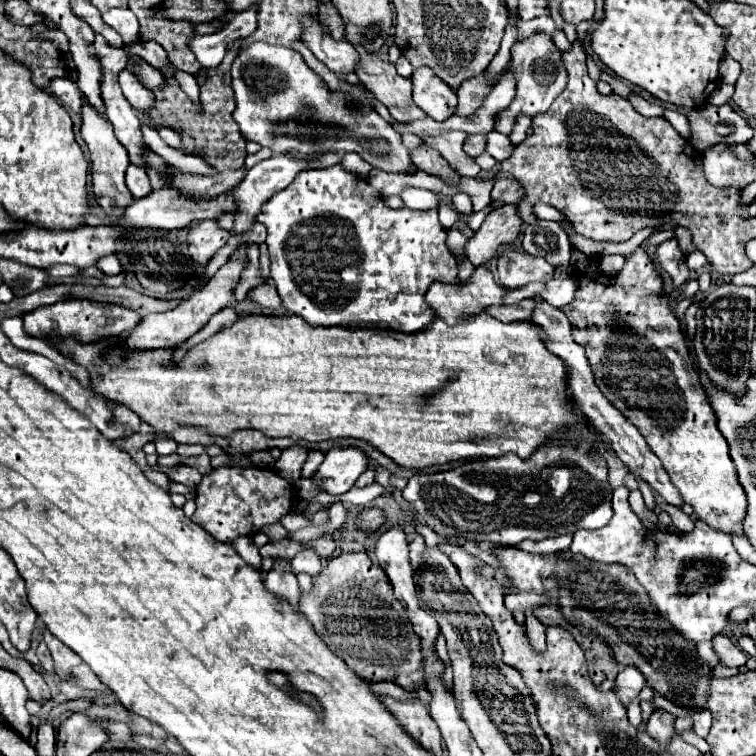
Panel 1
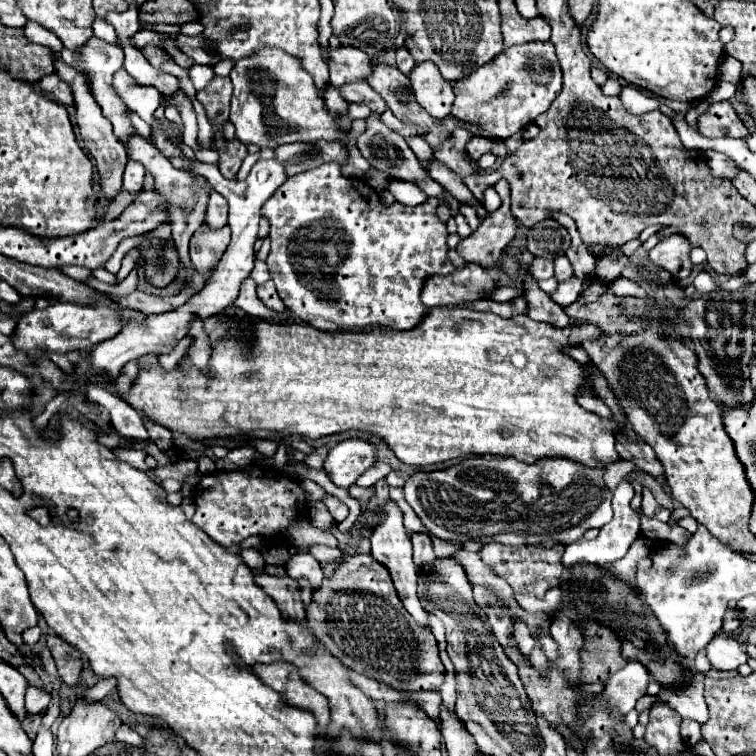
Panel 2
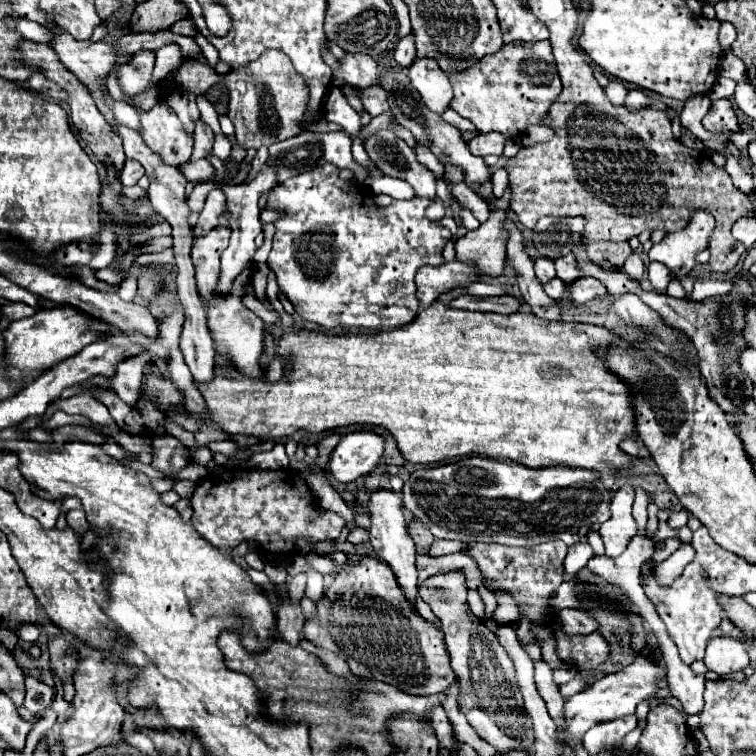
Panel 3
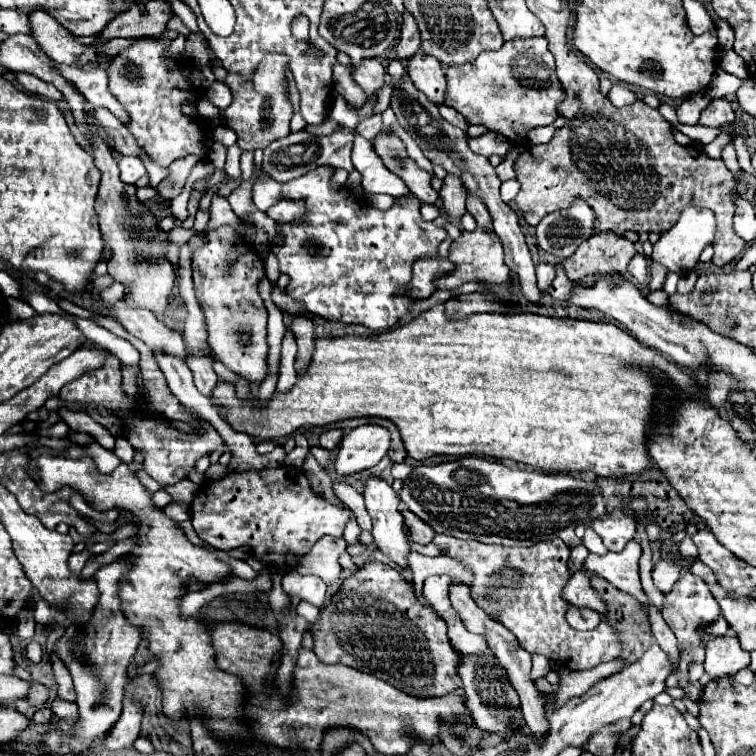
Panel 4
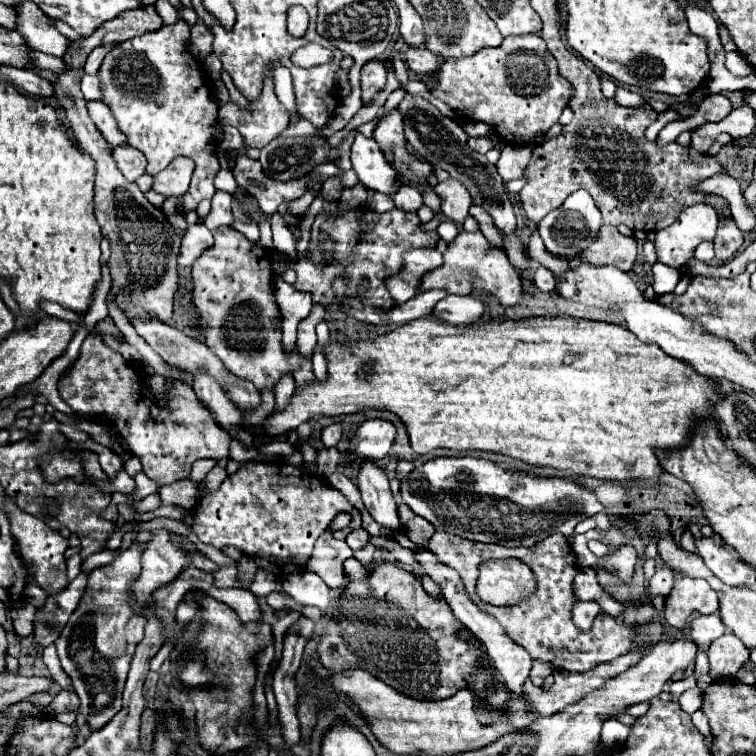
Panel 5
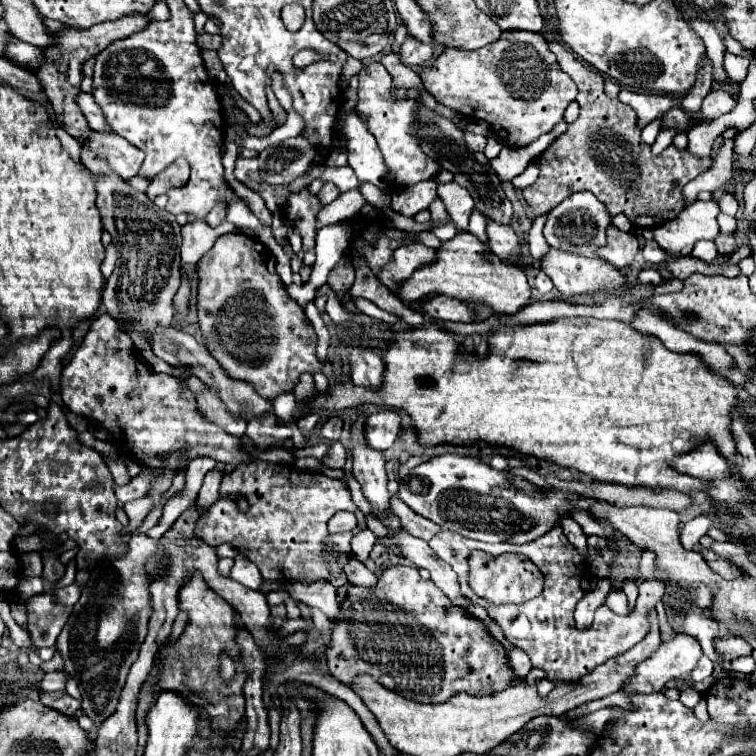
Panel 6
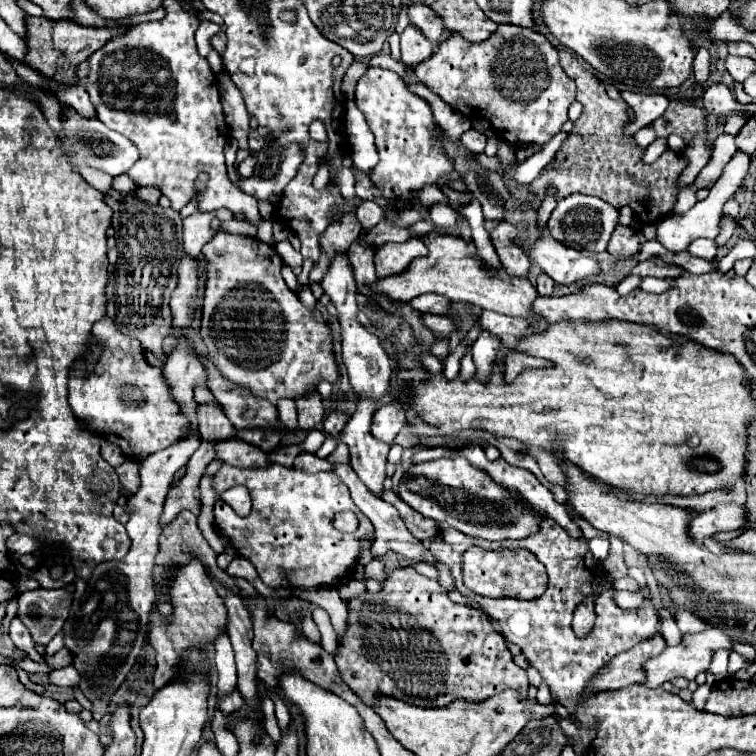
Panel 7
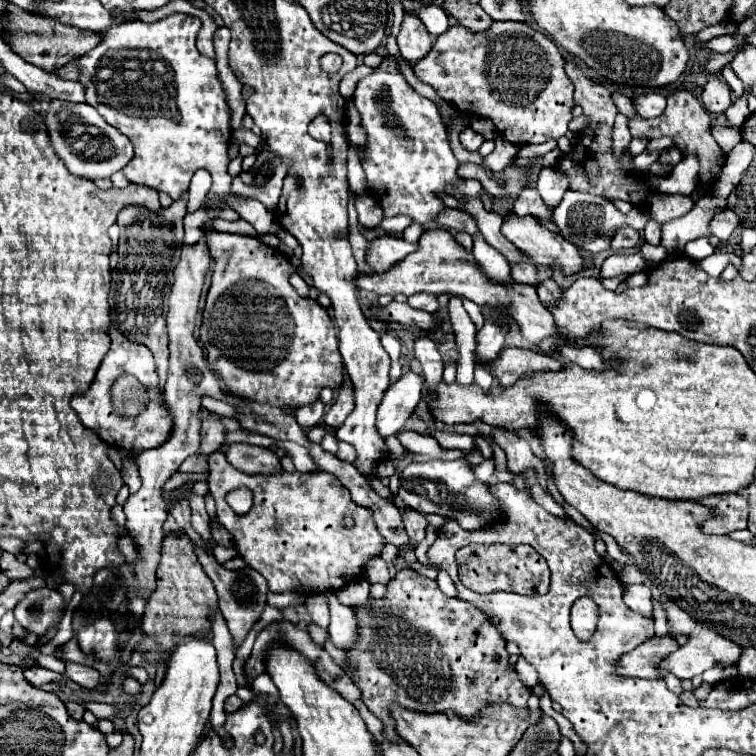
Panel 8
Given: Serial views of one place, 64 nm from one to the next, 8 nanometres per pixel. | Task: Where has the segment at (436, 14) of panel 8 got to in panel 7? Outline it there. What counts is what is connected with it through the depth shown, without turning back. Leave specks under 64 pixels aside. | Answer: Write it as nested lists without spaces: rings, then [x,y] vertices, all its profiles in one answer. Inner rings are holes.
[[[412,4],[410,10],[410,22],[414,26],[418,26],[424,36],[432,42],[440,42],[446,34],[444,34],[444,24],[440,20],[440,16],[436,16],[436,12],[432,12],[430,6],[422,6],[422,4]]]

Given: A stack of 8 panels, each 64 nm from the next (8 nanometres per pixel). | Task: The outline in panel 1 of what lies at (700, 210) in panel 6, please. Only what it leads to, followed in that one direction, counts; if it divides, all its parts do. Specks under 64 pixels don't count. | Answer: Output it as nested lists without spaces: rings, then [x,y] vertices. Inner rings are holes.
[[[676,238],[662,242],[656,248],[654,262],[658,268],[670,274],[674,280],[674,288],[680,288],[688,280],[688,264],[686,264],[686,254],[680,250],[680,244]]]

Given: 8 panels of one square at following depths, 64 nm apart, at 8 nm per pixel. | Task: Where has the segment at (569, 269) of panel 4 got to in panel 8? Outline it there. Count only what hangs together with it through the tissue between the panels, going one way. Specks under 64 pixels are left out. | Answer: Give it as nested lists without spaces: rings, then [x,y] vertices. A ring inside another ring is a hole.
[[[622,226],[616,230],[614,238],[612,238],[612,250],[622,252],[622,250],[632,250],[640,244],[640,232],[630,228],[630,226]]]

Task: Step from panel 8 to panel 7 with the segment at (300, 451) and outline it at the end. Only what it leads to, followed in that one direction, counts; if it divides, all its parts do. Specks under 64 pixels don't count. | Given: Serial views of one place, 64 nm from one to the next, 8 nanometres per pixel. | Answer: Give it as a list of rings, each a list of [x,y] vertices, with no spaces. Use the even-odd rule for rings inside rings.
[[[300,452],[294,460],[294,468],[300,472],[322,472],[322,470],[332,470],[328,460],[318,458],[316,454],[310,452]]]

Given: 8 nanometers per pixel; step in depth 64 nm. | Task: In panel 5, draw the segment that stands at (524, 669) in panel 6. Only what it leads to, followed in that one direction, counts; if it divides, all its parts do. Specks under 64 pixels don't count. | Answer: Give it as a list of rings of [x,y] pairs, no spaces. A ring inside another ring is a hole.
[[[416,546],[416,548],[414,548],[414,558],[416,558],[416,562],[424,568],[424,572],[442,588],[442,594],[444,594],[446,602],[450,604],[452,612],[456,614],[456,618],[458,618],[470,632],[474,632],[474,634],[484,642],[484,646],[486,646],[486,650],[488,650],[488,656],[490,656],[492,664],[496,666],[498,674],[504,678],[506,686],[508,686],[514,694],[522,694],[522,684],[528,680],[530,666],[532,666],[530,654],[528,654],[524,648],[520,648],[518,644],[514,644],[512,640],[508,640],[504,628],[502,628],[492,616],[488,616],[486,612],[482,612],[482,610],[468,598],[468,594],[464,592],[464,584],[462,584],[458,572],[456,572],[454,568],[446,566],[444,562],[440,562],[438,556],[436,556],[434,552],[430,552],[426,546]]]

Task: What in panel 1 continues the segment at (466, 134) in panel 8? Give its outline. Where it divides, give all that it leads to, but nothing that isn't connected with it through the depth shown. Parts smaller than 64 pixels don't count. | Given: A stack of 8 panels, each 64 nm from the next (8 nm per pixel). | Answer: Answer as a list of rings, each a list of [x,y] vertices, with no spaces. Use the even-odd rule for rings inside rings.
[[[484,134],[468,136],[466,142],[464,142],[464,150],[466,150],[466,154],[472,156],[472,158],[480,156],[480,154],[486,150],[486,136],[484,136]]]

